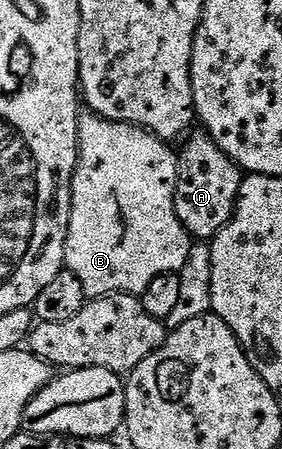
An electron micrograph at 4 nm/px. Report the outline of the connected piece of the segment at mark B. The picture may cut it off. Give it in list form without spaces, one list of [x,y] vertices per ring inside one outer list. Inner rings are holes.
[[[95,114],[81,115],[78,134],[80,135],[80,157],[72,179],[72,209],[70,210],[68,237],[64,247],[64,267],[67,271],[73,272],[82,282],[85,297],[109,296],[115,292],[126,292],[129,296],[139,296],[146,290],[146,286],[150,286],[150,282],[154,282],[154,278],[171,272],[179,274],[183,266],[186,265],[186,258],[189,257],[194,243],[176,213],[176,187],[180,181],[180,162],[177,149],[169,141],[159,140],[153,132],[147,132],[145,128],[140,128],[137,124],[114,122]]]

